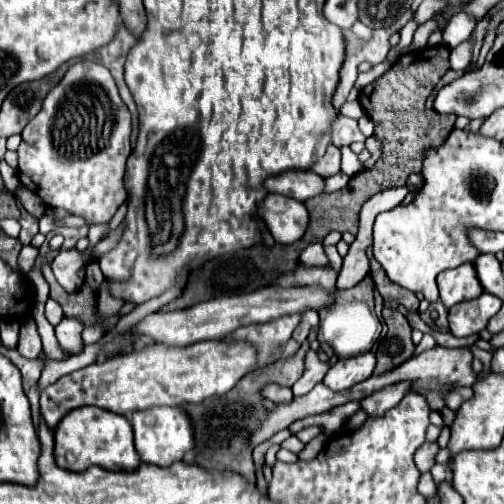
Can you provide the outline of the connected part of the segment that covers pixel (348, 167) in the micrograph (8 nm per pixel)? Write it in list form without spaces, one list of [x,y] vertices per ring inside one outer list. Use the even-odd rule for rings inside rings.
[[[341,147],[341,171],[349,177],[363,170],[362,163],[350,147]]]

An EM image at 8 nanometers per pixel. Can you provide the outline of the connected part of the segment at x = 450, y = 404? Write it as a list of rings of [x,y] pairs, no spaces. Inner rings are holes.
[[[459,386],[459,388],[453,388],[451,392],[447,392],[445,402],[447,402],[447,408],[459,410],[459,406],[469,398],[473,398],[473,388],[461,388]]]

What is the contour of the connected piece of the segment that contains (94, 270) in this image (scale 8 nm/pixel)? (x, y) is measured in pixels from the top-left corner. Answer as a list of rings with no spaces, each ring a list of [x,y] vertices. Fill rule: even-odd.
[[[91,262],[91,264],[87,266],[85,282],[87,282],[87,284],[91,284],[91,286],[99,286],[103,280],[105,280],[105,276],[103,276],[103,272],[101,272],[99,264],[97,264],[97,262]]]

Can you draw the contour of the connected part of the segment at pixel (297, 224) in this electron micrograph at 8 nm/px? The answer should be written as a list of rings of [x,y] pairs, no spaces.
[[[267,194],[257,208],[275,242],[293,244],[303,236],[309,222],[309,214],[303,202],[283,194]]]

